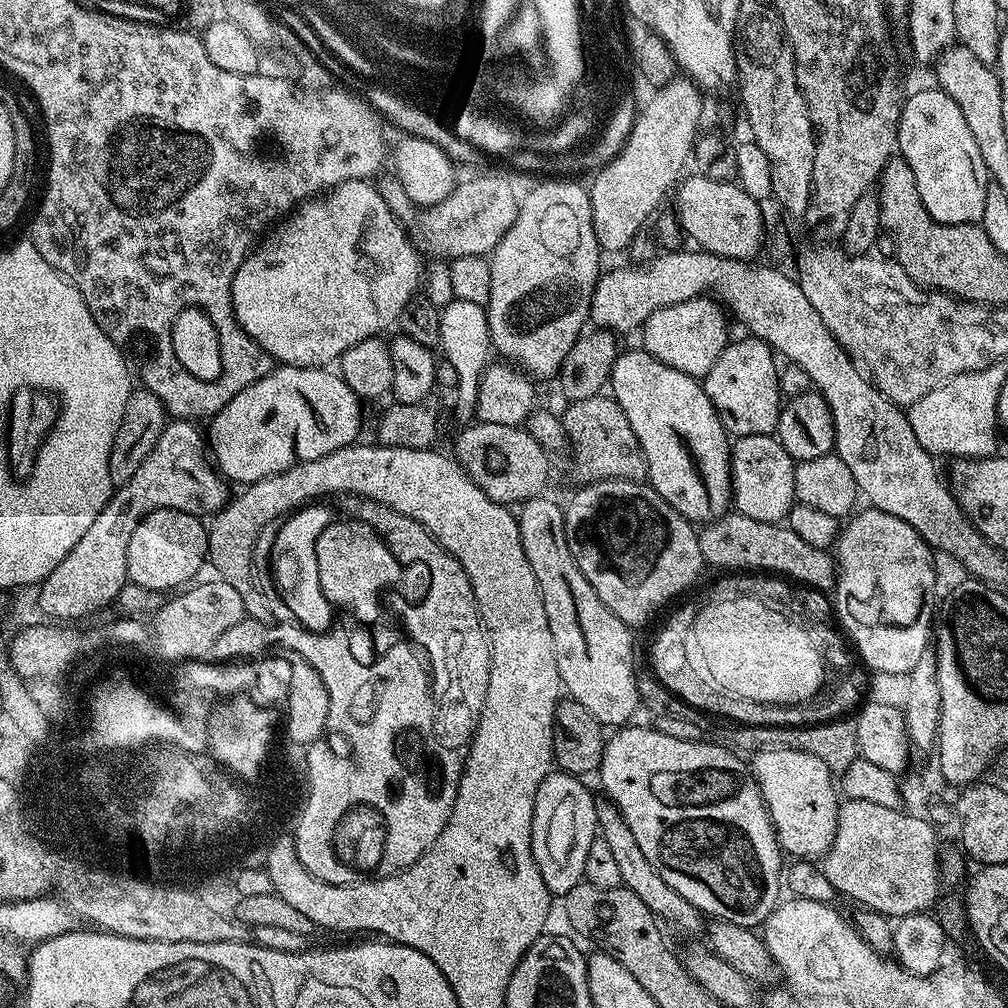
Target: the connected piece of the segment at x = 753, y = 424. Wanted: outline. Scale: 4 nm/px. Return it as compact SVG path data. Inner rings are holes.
M733 339L718 354L718 362L710 366L702 386L724 424L725 432L733 437L770 436L775 433L782 407L780 376L776 373L776 360L771 348L762 340Z

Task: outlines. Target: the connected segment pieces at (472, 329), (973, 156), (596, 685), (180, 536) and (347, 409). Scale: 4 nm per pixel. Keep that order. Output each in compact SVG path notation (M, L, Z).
M454 298L450 300L446 306L442 306L439 311L439 338L438 338L438 350L441 354L441 357L450 362L450 366L454 367L454 370L457 371L458 382L454 389L454 418L458 421L459 425L467 425L475 419L475 406L476 400L478 398L478 390L480 384L480 378L484 370L486 370L491 355L492 347L491 340L489 338L489 320L487 309L483 306L475 304L474 302L469 302L467 300L462 300Z
M940 87L920 88L909 95L900 111L900 125L896 128L896 143L899 155L914 170L914 182L918 182L918 194L922 198L922 206L934 218L943 224L979 225L982 209L986 206L986 190L990 179L986 166L970 129L959 110L957 102L944 93Z
M547 495L535 496L526 500L518 508L518 523L522 550L526 550L526 562L530 562L530 570L534 570L534 578L540 587L542 602L546 606L546 622L550 622L550 638L554 638L554 658L558 662L558 674L563 691L571 699L577 700L602 725L624 726L641 707L636 678L636 652L632 649L633 629L611 612L594 594L594 586L586 582L582 570L578 570L578 562L570 554L570 546L566 542L566 526L564 525L564 508L554 501L547 500Z
M156 508L149 516L142 518L134 534L130 534L130 546L124 564L128 567L131 583L151 592L168 594L191 585L199 577L196 575L200 567L205 567L207 558L208 529L201 517L191 516L182 510Z
M293 364L273 367L266 378L258 378L254 386L238 390L238 394L234 394L234 398L222 406L218 415L211 417L207 425L209 428L206 428L206 444L216 471L225 481L233 485L240 484L239 486L257 484L276 472L293 468L295 464L326 458L326 454L355 444L361 439L360 427L364 424L364 416L360 413L362 401L354 394L354 390L350 390L350 386L346 386L339 374L328 371L332 370L327 367L303 368Z

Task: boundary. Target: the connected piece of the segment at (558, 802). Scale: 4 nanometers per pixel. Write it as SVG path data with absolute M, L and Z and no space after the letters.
M553 770L538 786L538 794L534 802L534 818L532 819L532 853L538 866L538 874L542 874L542 882L546 882L548 891L553 897L562 898L574 886L584 880L586 856L590 851L590 842L598 838L596 827L597 797L592 797L585 781L569 772Z

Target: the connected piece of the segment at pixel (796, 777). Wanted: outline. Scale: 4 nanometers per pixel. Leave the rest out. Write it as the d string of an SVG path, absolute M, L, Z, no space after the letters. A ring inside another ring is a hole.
M762 750L751 757L750 771L768 807L781 849L792 858L823 857L834 842L840 809L838 788L832 785L834 774L826 762L814 754L802 754L802 750Z

